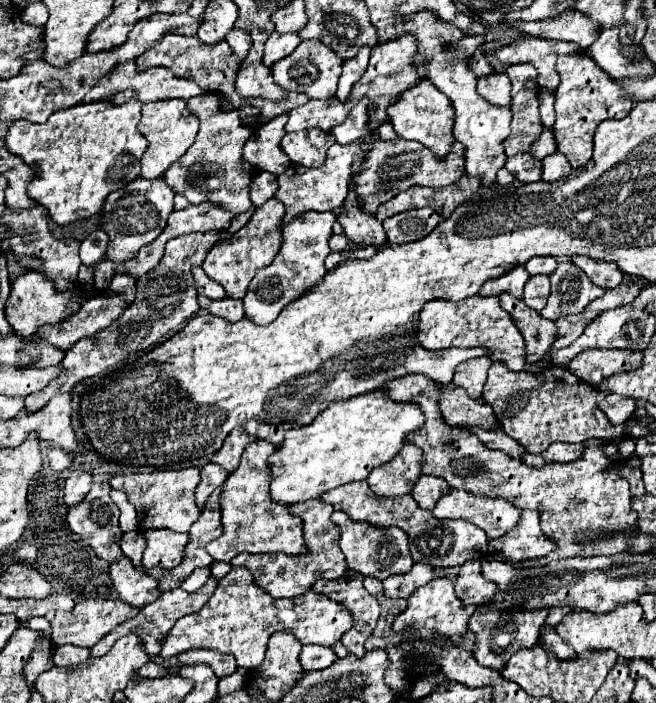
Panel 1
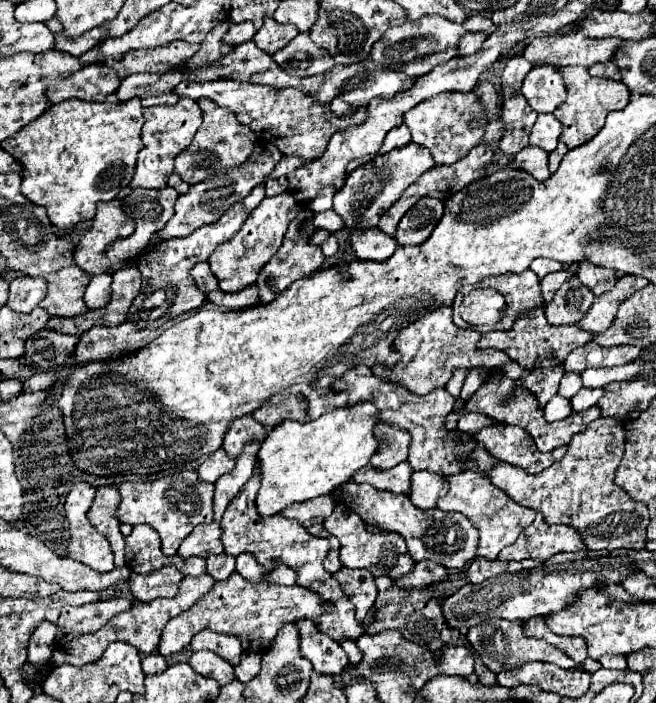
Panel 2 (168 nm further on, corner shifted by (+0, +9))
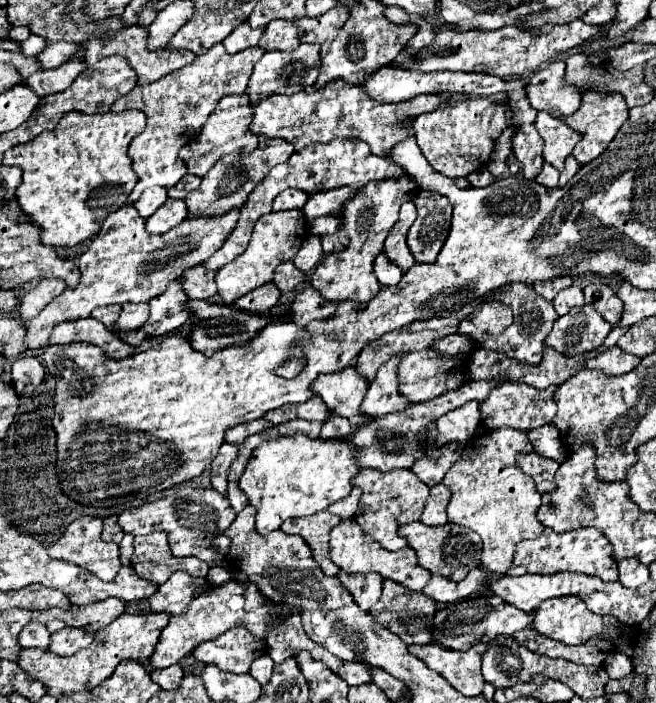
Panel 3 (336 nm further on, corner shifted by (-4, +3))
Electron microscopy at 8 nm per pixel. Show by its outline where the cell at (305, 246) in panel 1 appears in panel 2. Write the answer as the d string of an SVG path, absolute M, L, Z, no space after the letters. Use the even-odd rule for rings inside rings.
M302 209L298 213L298 217L290 223L288 231L286 231L286 237L284 237L284 243L282 247L278 249L278 253L262 267L260 275L258 275L258 289L260 289L260 301L266 305L266 303L272 303L272 299L276 299L286 287L290 287L290 283L294 283L296 279L302 279L304 275L310 275L314 273L316 269L322 267L324 263L324 255L320 251L320 247L316 245L310 245L308 239L310 235L316 231L314 223L312 223L312 217L314 213L310 209Z

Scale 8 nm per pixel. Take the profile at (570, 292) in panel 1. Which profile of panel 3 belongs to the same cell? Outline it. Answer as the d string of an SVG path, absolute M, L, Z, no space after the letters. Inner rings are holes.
M576 305L554 321L546 345L568 355L592 351L604 343L610 331L612 325L608 325L592 305Z

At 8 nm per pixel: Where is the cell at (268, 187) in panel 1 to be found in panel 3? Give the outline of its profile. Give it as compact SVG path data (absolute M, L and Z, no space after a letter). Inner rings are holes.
M284 189L276 199L274 199L274 211L282 209L302 209L306 203L308 195L300 189Z

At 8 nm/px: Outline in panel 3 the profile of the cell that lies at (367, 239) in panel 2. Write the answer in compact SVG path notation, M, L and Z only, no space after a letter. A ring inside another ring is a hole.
M380 253L374 261L374 275L382 285L398 285L402 277L402 269L396 263L392 263L386 257L386 253Z

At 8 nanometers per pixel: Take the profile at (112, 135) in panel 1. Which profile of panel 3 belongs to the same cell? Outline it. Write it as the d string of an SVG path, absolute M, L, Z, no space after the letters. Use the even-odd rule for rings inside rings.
M130 109L122 113L104 113L104 115L86 115L80 111L64 113L58 125L50 131L42 131L28 143L20 143L10 147L4 153L6 165L16 165L22 169L22 183L16 189L16 197L20 201L22 211L42 227L42 243L52 247L72 247L100 231L104 217L120 205L128 201L138 177L132 169L132 161L128 157L130 141L144 131L146 115Z

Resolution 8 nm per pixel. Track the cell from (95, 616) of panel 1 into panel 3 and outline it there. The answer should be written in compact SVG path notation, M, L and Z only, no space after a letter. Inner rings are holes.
M64 627L50 637L50 651L56 655L74 655L78 649L88 647L92 643L92 637L96 637L96 631L88 631L86 627Z

